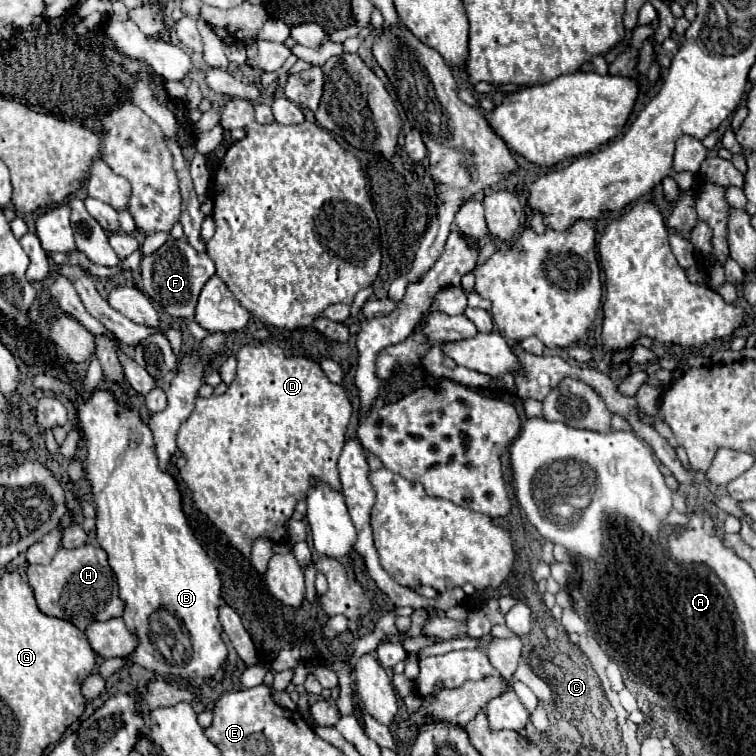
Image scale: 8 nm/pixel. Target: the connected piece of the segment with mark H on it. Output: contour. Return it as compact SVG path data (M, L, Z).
M90 543L76 549L60 549L48 565L28 565L26 575L40 611L66 619L82 631L94 621L122 617L124 613L126 603L118 597L118 585L108 557L100 547Z

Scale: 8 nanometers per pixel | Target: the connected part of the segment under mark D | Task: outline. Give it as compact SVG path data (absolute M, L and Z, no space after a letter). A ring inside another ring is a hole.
M276 343L244 345L238 353L238 373L228 391L220 397L196 399L192 415L182 423L178 449L186 457L180 477L192 491L192 499L244 555L250 555L250 545L256 537L286 541L286 521L290 519L298 499L304 499L308 479L324 479L340 491L338 457L346 443L346 427L352 415L352 405L344 389L332 383L320 365L306 357L286 357Z

